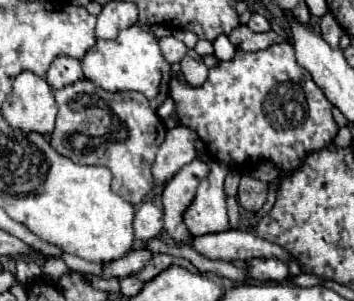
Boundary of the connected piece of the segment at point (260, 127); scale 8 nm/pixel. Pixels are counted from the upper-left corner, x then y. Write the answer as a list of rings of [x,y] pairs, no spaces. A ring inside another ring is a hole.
[[[274,43],[268,49],[256,53],[238,49],[234,59],[220,61],[216,67],[208,69],[208,79],[200,87],[192,87],[186,81],[178,81],[178,77],[172,77],[170,97],[172,95],[180,125],[194,129],[204,141],[210,157],[228,167],[266,159],[284,173],[294,171],[310,151],[328,147],[338,133],[330,101],[326,99],[324,91],[320,91],[320,87],[312,81],[308,71],[304,71],[296,63],[294,47],[290,43]]]

